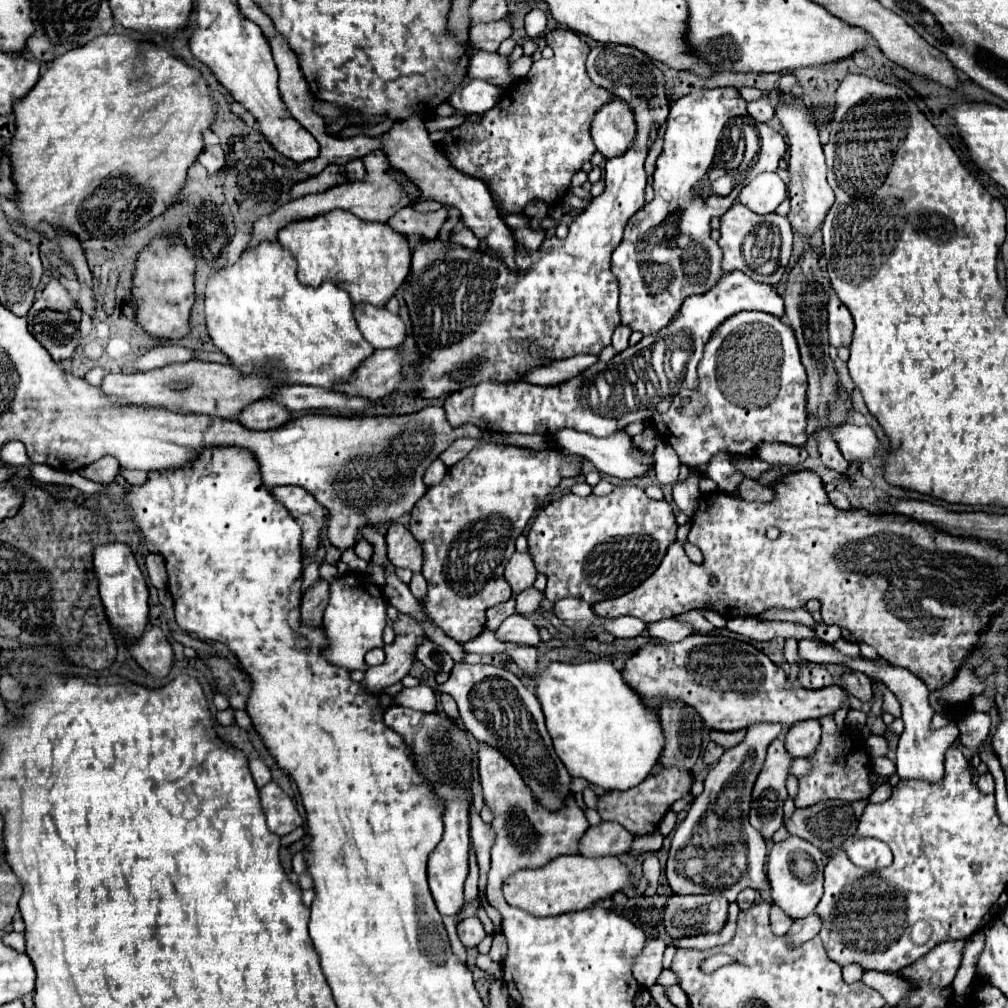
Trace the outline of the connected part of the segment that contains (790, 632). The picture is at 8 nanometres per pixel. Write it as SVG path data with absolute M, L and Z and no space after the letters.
M732 618L728 620L728 630L738 632L742 636L748 636L752 640L772 640L772 638L810 638L820 644L824 644L818 634L812 632L812 628L804 624L794 624L794 622L760 622L758 618Z

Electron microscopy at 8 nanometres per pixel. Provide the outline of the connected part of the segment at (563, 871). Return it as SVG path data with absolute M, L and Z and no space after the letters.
M582 854L558 856L536 870L520 870L504 882L504 898L510 906L516 906L534 916L556 916L572 910L586 910L598 900L610 898L624 890L632 882L630 868L610 856L610 858L586 858Z

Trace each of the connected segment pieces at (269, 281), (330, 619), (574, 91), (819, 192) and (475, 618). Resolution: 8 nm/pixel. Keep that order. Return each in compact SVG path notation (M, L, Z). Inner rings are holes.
M262 242L260 246L256 246L256 250L246 250L240 260L234 266L226 266L220 272L216 272L210 280L208 280L208 288L206 288L206 326L208 326L208 334L214 342L214 346L218 350L222 350L230 360L232 366L236 366L236 370L240 370L242 374L252 374L252 368L262 370L272 382L284 382L284 384L302 384L302 386L314 386L314 388L324 388L324 390L336 390L336 386L340 382L350 382L354 372L358 370L358 366L372 356L374 348L368 346L368 342L364 340L362 332L358 330L358 324L354 320L354 306L350 302L350 296L346 290L338 288L334 282L322 282L318 288L310 288L298 282L296 278L296 262L292 258L292 254L288 254L278 242Z
M344 574L330 584L330 600L324 612L324 632L328 646L322 650L324 658L338 668L346 670L366 670L364 654L372 648L382 648L384 628L386 628L386 602L378 586L366 580L362 574Z
M556 28L546 34L546 44L554 50L552 58L536 60L528 76L512 82L508 90L504 90L500 102L492 110L482 114L478 122L466 120L458 128L448 130L444 138L448 146L446 148L448 152L444 150L444 156L448 158L448 162L462 174L480 178L488 186L494 202L506 214L522 214L526 204L534 200L542 200L548 206L552 206L566 196L570 188L570 178L596 152L594 142L590 138L592 114L600 110L604 102L612 100L612 94L608 94L608 90L596 86L588 78L584 68L588 56L588 44L580 40L576 32Z
M798 94L796 100L792 98L790 102L780 102L776 106L776 116L780 118L788 142L790 142L790 186L788 186L788 196L792 202L792 210L788 214L788 220L794 230L802 234L802 238L808 238L814 234L814 230L822 224L824 214L828 212L828 206L834 202L834 192L826 182L826 162L822 154L822 144L818 140L818 128L812 122L812 116L808 114L808 106L804 104L804 96Z
M480 444L466 458L450 466L444 480L430 486L424 498L414 506L410 532L422 544L422 576L428 582L428 594L422 606L428 618L432 618L456 642L464 644L476 638L484 630L486 610L512 596L512 590L504 580L504 566L516 550L516 538L524 532L536 510L546 502L548 494L562 482L560 468L564 462L574 462L574 466L580 468L580 458L576 454L566 454L556 448L528 450L506 444Z

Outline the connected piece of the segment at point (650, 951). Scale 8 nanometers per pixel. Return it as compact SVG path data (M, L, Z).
M654 938L654 940L648 940L640 958L636 960L636 966L634 966L634 974L636 974L636 980L644 986L644 988L652 988L660 976L660 972L664 970L662 968L662 956L664 956L664 950L666 950L666 944L664 940L660 938Z

